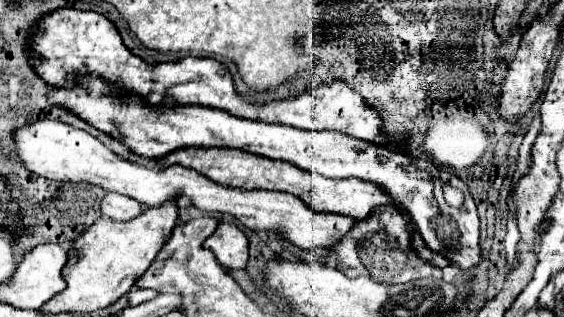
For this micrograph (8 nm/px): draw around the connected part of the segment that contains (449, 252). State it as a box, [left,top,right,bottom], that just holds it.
[47,78,481,270]

